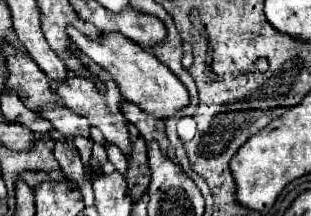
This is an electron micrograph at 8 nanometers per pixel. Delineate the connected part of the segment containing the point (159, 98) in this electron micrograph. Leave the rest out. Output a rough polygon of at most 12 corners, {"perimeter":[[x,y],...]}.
{"perimeter":[[124,35],[72,43],[112,75],[126,101],[164,119],[190,103],[186,87]]}

